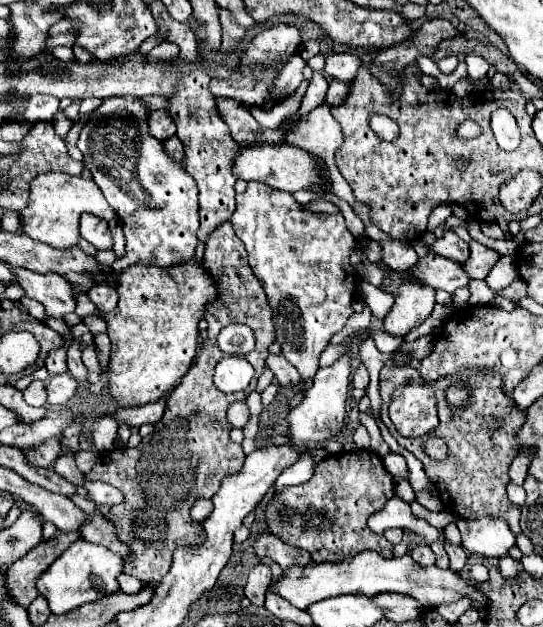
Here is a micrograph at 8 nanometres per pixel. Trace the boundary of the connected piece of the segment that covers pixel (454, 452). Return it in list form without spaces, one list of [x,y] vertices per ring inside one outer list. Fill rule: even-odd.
[[[385,366],[381,370],[381,398],[383,398],[383,408],[381,408],[381,420],[389,428],[389,432],[395,436],[399,444],[403,444],[415,458],[423,462],[423,468],[429,476],[429,480],[435,484],[439,498],[445,508],[457,512],[461,518],[481,518],[481,516],[499,516],[505,518],[515,530],[515,534],[521,534],[519,528],[519,518],[521,518],[521,506],[515,506],[505,492],[507,486],[507,468],[511,460],[515,458],[515,452],[510,443],[507,442],[507,432],[502,429],[509,422],[525,422],[525,414],[515,406],[515,402],[503,392],[503,380],[501,374],[495,370],[485,370],[485,368],[471,368],[469,380],[473,382],[473,396],[467,408],[461,410],[451,410],[447,406],[445,390],[447,390],[447,380],[439,378],[433,382],[433,388],[437,392],[437,404],[439,404],[439,426],[431,432],[431,436],[439,436],[447,442],[449,454],[445,460],[435,460],[429,458],[429,454],[423,450],[423,438],[403,438],[393,422],[389,420],[389,404],[391,404],[391,386],[403,386],[405,382],[409,384],[423,384],[423,378],[419,372],[411,366],[405,368],[391,368]]]

